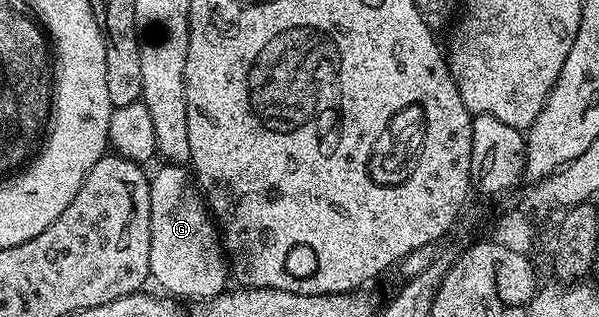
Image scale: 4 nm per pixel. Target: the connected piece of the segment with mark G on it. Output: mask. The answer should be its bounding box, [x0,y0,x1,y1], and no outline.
[150,164,229,299]

